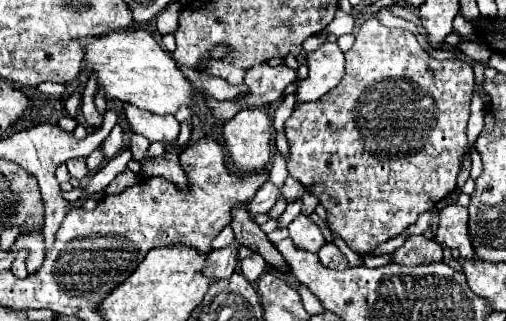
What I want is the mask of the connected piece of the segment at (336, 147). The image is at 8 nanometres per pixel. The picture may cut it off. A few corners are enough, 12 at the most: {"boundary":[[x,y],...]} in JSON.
{"boundary":[[360,25],[288,171],[372,253],[456,189],[472,67]]}

